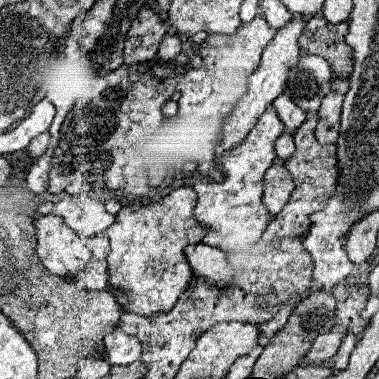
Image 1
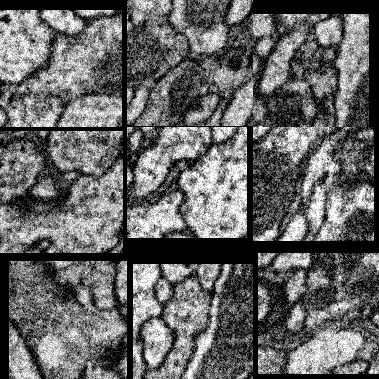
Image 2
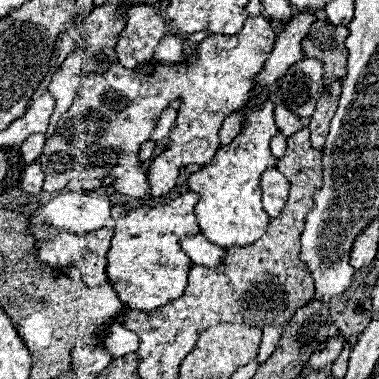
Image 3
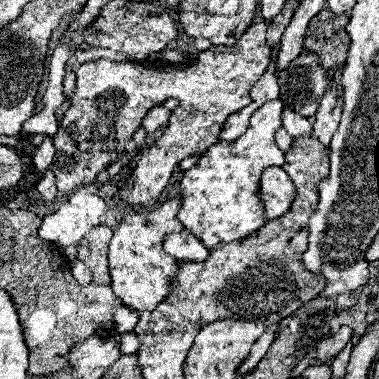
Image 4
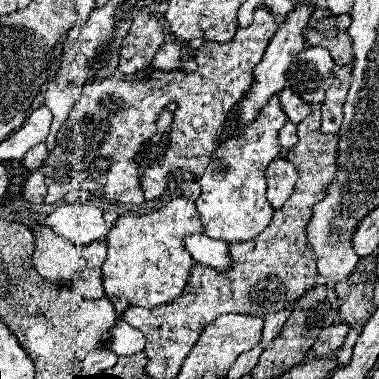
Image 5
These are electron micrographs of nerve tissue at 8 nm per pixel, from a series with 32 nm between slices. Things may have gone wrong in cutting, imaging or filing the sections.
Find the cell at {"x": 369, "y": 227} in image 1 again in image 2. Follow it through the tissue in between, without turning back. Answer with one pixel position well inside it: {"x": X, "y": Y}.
{"x": 240, "y": 7}

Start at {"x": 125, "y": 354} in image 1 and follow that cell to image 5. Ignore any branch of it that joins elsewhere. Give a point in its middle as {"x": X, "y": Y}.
{"x": 125, "y": 341}

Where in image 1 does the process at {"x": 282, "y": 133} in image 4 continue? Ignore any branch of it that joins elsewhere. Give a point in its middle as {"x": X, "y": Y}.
{"x": 285, "y": 147}

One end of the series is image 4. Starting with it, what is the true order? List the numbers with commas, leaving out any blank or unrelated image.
4, 2, 3, 5, 1

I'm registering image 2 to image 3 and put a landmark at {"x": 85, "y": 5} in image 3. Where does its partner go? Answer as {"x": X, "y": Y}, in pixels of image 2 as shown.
{"x": 335, "y": 128}

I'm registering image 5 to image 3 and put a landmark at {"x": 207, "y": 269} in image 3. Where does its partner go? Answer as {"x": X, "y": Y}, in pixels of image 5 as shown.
{"x": 207, "y": 264}

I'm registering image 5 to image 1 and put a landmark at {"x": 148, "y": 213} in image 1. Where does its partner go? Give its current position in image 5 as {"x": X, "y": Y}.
{"x": 144, "y": 221}

